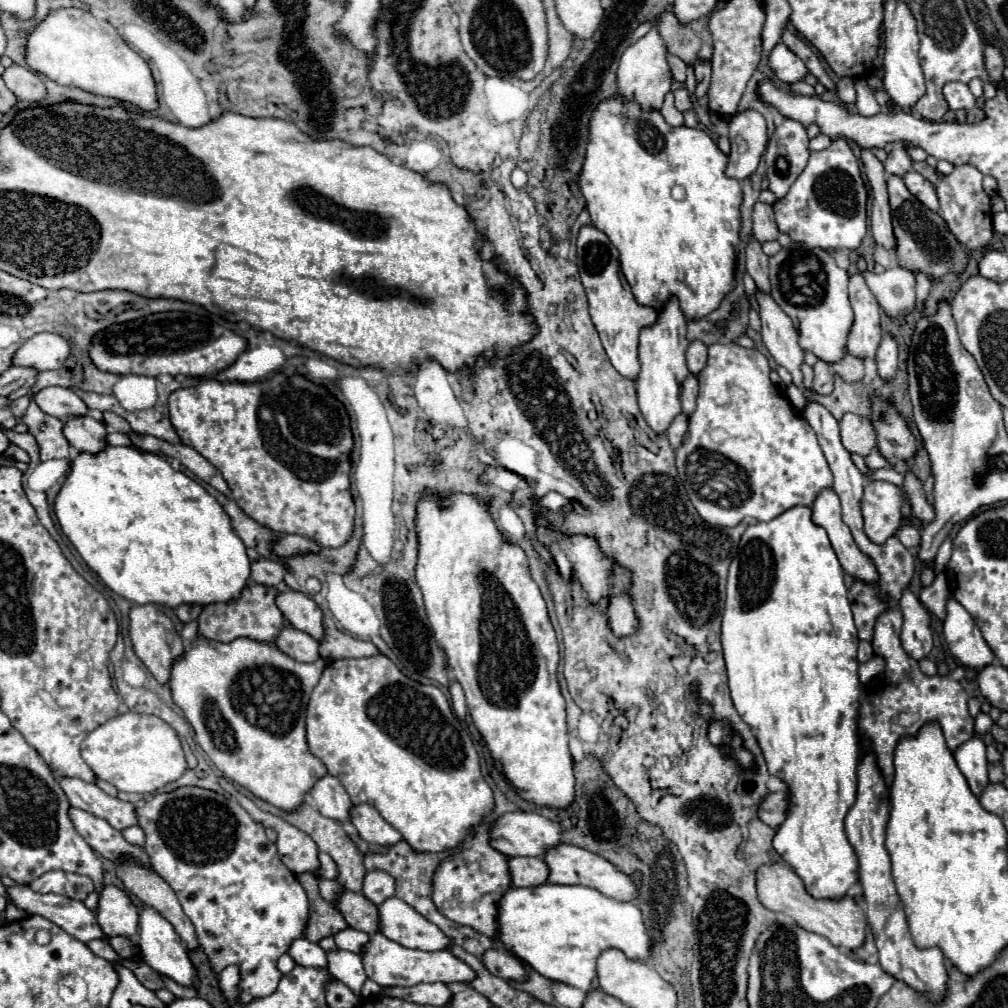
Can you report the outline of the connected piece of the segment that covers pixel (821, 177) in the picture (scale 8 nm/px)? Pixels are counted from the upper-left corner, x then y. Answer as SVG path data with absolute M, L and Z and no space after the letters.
M844 138L832 140L832 144L826 150L812 152L808 166L804 172L796 178L796 182L790 186L788 194L774 204L776 212L776 224L780 232L786 232L794 242L808 244L810 248L824 248L824 250L834 250L834 248L846 248L846 250L856 250L866 236L866 186L860 178L860 166L850 150L848 142Z

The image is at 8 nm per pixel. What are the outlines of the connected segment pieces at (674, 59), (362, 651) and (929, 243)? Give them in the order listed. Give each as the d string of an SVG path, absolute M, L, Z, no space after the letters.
M668 54L668 64L670 64L670 70L674 74L674 80L684 82L686 80L686 64L678 56L672 56L672 54Z
M324 624L324 638L320 640L320 658L324 658L326 662L338 660L338 658L364 658L374 654L378 654L378 650L372 642L356 640L340 632L338 628Z
M888 176L888 194L890 194L890 208L894 212L892 224L896 232L896 254L900 266L912 272L920 270L932 278L940 278L952 270L962 272L968 260L968 250L964 246L958 246L954 236L948 232L944 220L936 212L924 208L920 200L914 200L914 196L908 192L900 176Z

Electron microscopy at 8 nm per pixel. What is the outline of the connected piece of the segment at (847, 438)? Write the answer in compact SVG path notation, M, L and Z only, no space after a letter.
M844 414L840 420L840 432L844 448L852 454L868 456L870 450L876 446L876 434L870 420L858 414Z

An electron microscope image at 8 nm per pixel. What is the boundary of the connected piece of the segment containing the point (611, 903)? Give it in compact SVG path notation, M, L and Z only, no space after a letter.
M544 882L532 888L508 888L498 900L496 908L496 938L504 944L506 950L510 950L518 960L532 966L544 978L570 984L584 992L592 988L592 980L596 976L596 958L602 950L620 948L632 960L650 958L650 938L646 934L640 908L636 908L632 902L618 902L614 898L608 898L588 886L558 886Z

